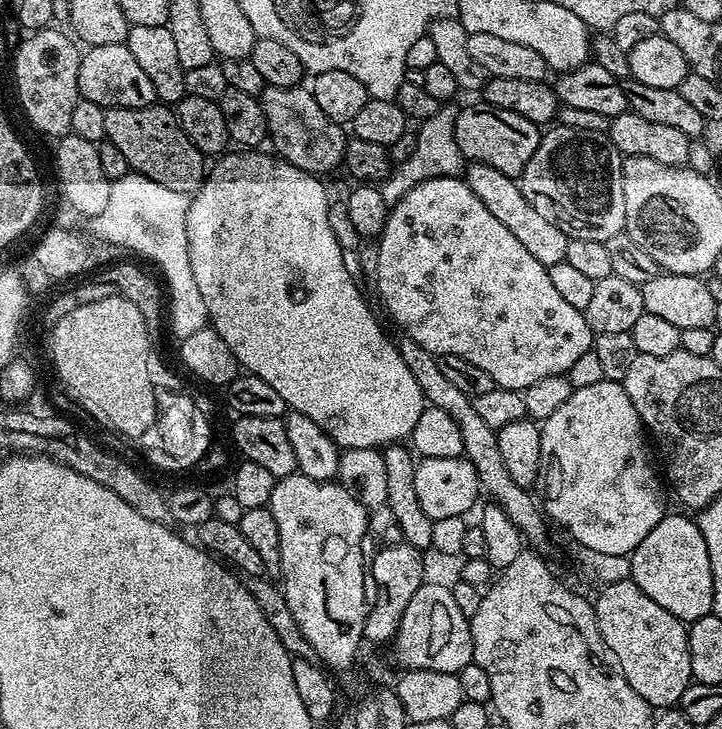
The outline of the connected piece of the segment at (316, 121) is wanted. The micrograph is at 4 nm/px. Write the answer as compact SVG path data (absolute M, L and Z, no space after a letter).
M307 87L270 88L263 89L262 103L270 144L283 159L294 166L313 174L325 174L339 169L344 162L344 146L346 143L345 129L336 124L314 102L311 91Z

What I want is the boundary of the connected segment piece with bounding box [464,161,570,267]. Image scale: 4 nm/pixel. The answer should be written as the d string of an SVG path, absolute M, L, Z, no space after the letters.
M473 161L464 170L464 181L468 184L474 194L490 214L494 215L522 244L534 255L544 267L556 265L566 259L567 244L569 237L560 230L556 224L542 217L540 209L530 202L527 202L522 194L519 183L511 176L506 176L492 166Z

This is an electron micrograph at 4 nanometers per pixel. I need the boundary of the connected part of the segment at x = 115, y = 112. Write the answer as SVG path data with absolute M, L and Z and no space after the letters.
M157 102L145 108L110 108L106 111L106 140L118 148L133 173L150 178L181 194L195 193L204 182L206 157L186 138L175 111Z

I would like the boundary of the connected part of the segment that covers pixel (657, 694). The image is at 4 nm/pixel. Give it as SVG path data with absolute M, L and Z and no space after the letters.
M631 578L622 581L605 583L600 589L600 597L594 600L596 621L600 638L605 649L610 653L611 659L616 659L615 667L619 675L626 678L626 682L634 690L634 694L641 696L654 710L679 705L686 686L692 680L690 670L690 650L688 649L688 630L685 621L674 618L670 610L662 610L654 598L646 598L642 590Z

